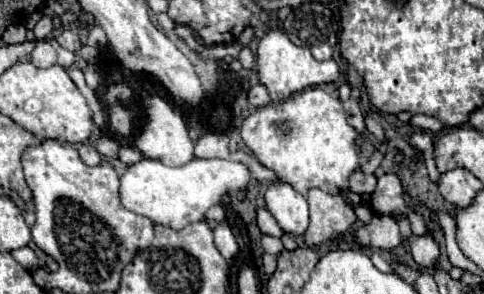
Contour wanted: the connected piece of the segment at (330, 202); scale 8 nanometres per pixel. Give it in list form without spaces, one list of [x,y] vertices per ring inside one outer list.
[[[310,189],[306,195],[310,205],[310,225],[304,233],[304,243],[308,247],[322,245],[336,233],[346,233],[356,215],[342,195],[330,195],[320,189]]]

